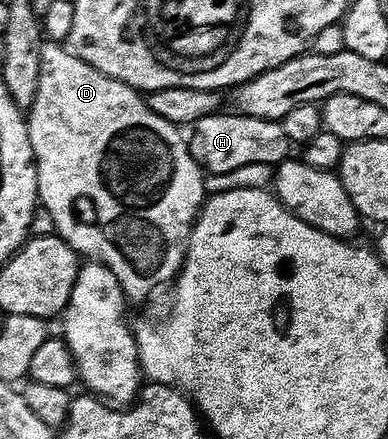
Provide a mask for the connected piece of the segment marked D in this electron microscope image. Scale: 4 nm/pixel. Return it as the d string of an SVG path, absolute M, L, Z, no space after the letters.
M45 43L42 47L42 63L38 75L38 91L34 95L32 108L27 110L28 134L30 147L36 156L36 178L38 179L38 201L46 211L50 211L50 219L54 219L54 227L58 237L65 241L69 250L83 255L85 258L99 261L110 267L124 288L125 298L140 301L148 297L159 285L173 280L184 266L184 256L188 253L188 240L192 234L192 225L200 213L200 207L206 200L206 173L194 159L188 149L188 143L181 126L162 119L156 115L147 103L145 94L141 90L130 87L102 71L98 71L90 63L86 63L71 49L60 43Z

